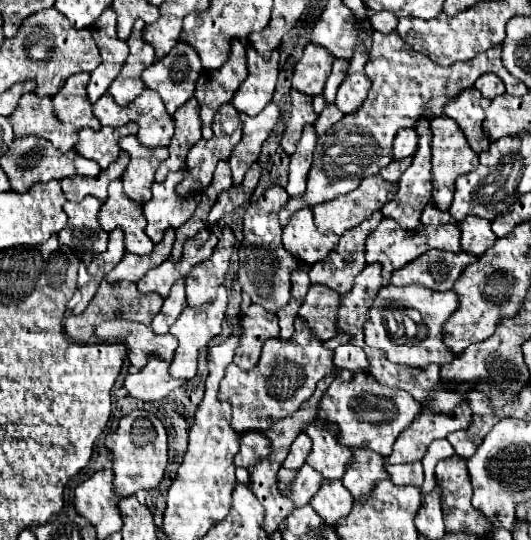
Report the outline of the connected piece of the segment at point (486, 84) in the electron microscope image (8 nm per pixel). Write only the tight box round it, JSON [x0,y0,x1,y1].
[475,75,505,99]

